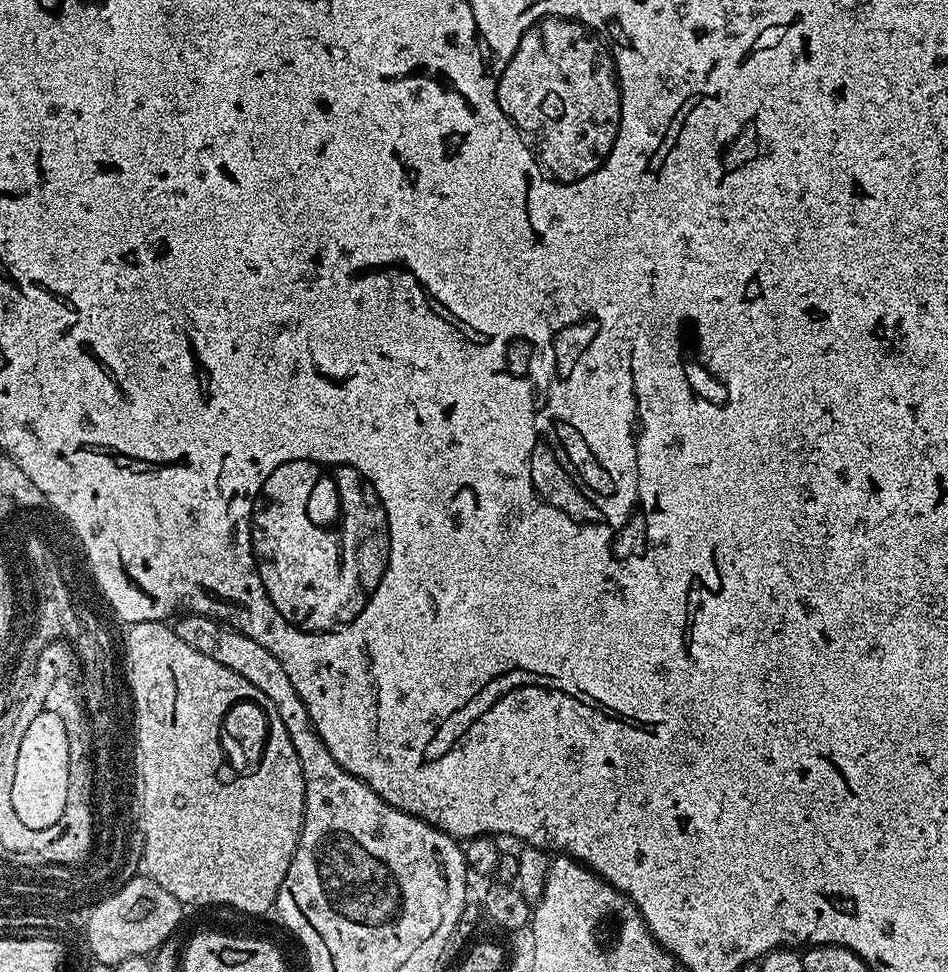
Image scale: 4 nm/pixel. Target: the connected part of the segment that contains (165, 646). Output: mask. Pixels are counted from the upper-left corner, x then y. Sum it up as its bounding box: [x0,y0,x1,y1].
[122,622,306,916]

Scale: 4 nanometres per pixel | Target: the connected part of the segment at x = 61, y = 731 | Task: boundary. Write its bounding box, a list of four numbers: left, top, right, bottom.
[12,710,67,831]

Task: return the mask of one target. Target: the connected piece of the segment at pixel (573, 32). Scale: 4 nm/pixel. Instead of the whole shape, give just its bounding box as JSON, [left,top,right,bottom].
[496,16,620,177]

